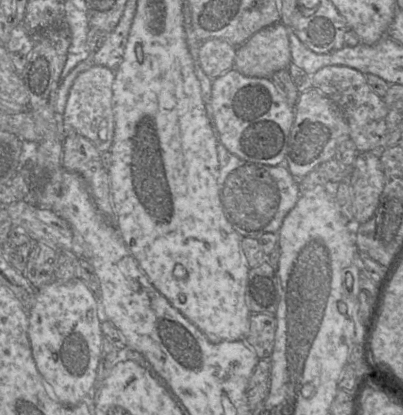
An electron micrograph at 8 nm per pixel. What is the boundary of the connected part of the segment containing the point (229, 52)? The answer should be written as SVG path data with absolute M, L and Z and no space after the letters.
M222 39L204 41L199 50L199 61L205 74L211 79L215 79L234 68L236 48Z

